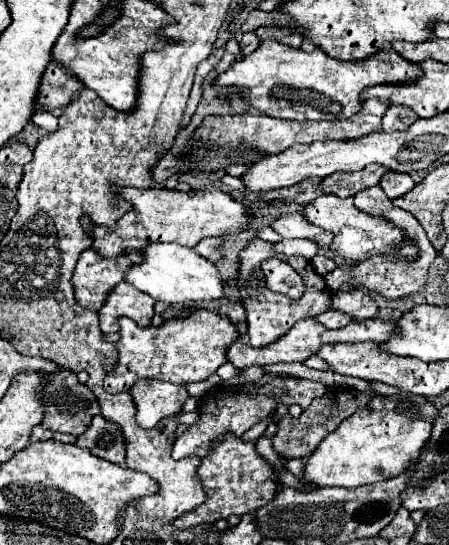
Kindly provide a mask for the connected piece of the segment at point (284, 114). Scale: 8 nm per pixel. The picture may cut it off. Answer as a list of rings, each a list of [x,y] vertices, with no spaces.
[[[265,40],[259,50],[231,64],[215,84],[247,88],[249,104],[261,114],[285,120],[343,120],[363,106],[361,92],[377,84],[413,84],[421,76],[421,66],[405,60],[393,48],[367,58],[367,62],[343,62],[327,56],[321,48],[313,52],[289,48],[277,40]]]

